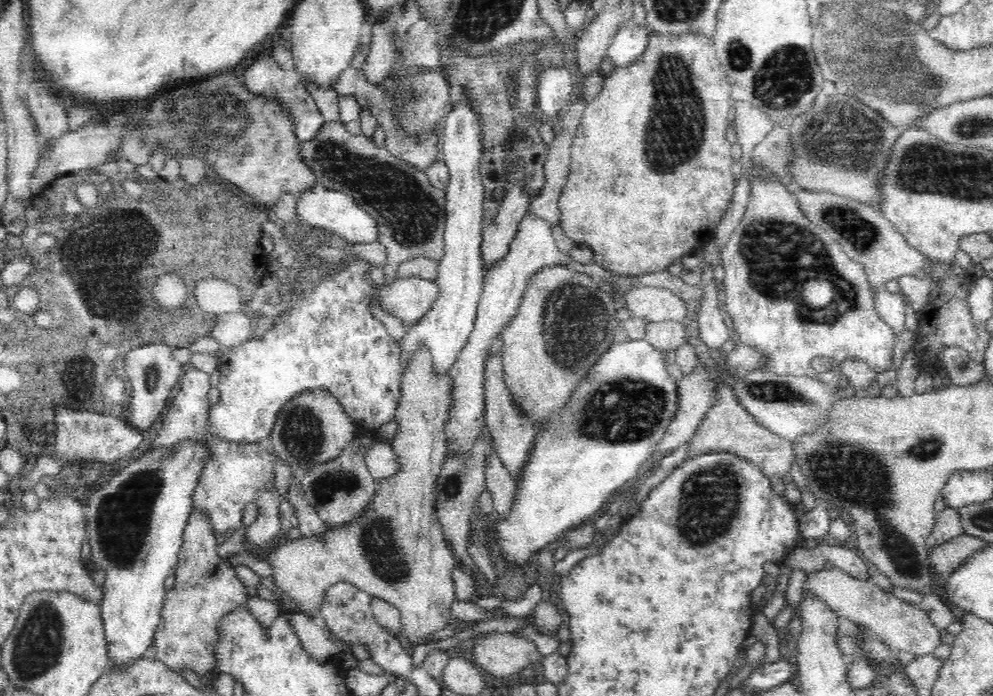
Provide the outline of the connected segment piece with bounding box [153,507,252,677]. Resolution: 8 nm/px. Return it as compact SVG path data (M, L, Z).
M204 507L201 509L192 508L183 532L183 543L178 555L178 564L175 570L176 583L167 590L153 638L153 645L156 648L154 658L162 660L170 666L170 669L174 669L180 674L186 668L200 676L204 676L204 674L215 676L217 668L215 668L213 648L217 639L217 622L234 607L240 605L248 607L248 596L252 592L236 576L234 567L228 563L227 559L216 556L216 547L218 546L216 531L214 531L208 511Z

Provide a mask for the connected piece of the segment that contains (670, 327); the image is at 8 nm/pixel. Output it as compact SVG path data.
M682 321L649 322L645 340L662 353L676 351L686 343L688 331Z

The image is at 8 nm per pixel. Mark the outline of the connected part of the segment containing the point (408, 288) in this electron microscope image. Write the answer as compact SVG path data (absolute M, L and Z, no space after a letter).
M421 277L398 278L378 288L378 306L398 318L406 332L417 324L438 298L438 285Z

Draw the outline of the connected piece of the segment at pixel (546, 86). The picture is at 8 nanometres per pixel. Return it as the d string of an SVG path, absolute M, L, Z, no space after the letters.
M546 68L540 76L538 108L548 117L559 118L564 106L572 102L572 76L566 68Z

